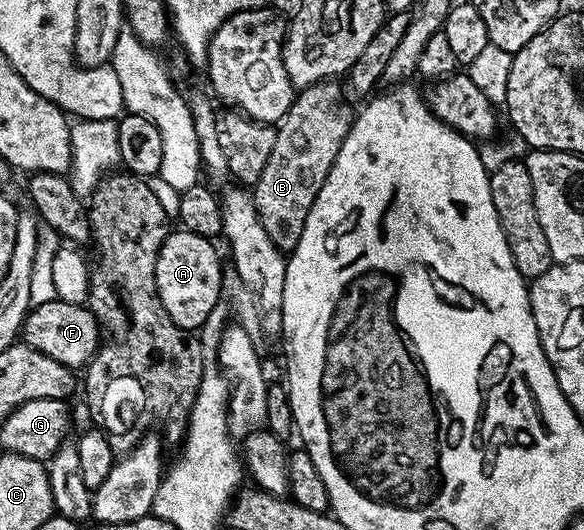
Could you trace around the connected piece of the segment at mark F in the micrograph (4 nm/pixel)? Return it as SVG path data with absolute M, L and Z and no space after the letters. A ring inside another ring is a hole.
M59 298L34 306L22 325L23 343L71 370L83 369L94 358L101 343L101 326L87 305Z

